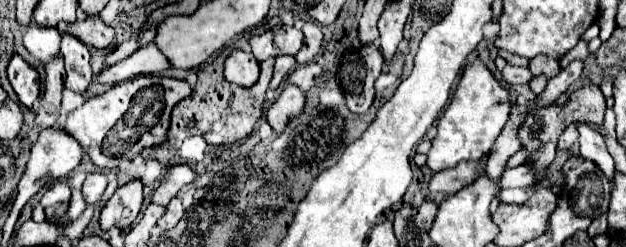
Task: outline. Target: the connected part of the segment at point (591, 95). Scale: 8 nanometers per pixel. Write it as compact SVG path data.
M588 84L588 86L582 86L578 90L574 90L568 98L568 104L564 106L546 106L546 108L538 108L538 110L532 110L524 122L524 126L520 128L520 142L524 144L524 148L528 148L532 152L532 158L530 162L536 166L536 168L546 168L548 164L554 160L554 154L556 154L556 140L560 138L560 134L564 132L566 126L570 124L576 124L576 122L588 122L588 124L602 124L602 118L604 118L604 110L606 110L606 100L604 100L604 94L600 92L600 86L594 86L594 84Z

